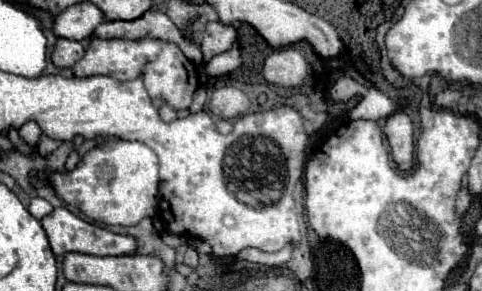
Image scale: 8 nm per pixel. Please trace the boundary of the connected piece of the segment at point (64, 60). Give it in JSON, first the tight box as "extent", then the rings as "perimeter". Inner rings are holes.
{"extent":[52,39,84,69],"perimeter":[[[58,39],[52,51],[52,63],[58,69],[64,67],[72,67],[78,59],[82,59],[84,55],[84,47],[78,41],[70,41],[70,39]]]}

